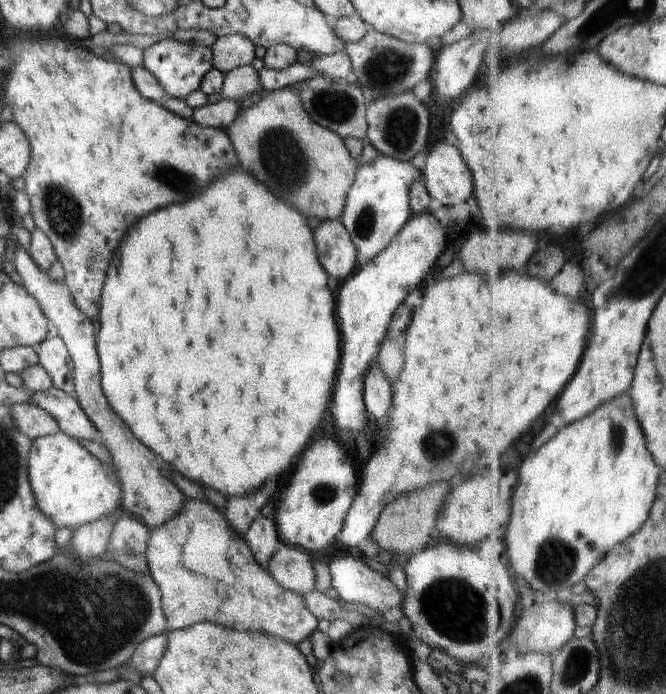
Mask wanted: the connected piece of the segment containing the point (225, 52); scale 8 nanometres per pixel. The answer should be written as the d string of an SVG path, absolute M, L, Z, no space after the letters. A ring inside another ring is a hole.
M241 34L217 38L211 49L213 68L222 74L239 66L250 66L254 62L255 46L249 38Z

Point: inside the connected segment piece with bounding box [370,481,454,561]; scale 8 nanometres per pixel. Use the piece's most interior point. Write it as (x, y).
(407, 525)

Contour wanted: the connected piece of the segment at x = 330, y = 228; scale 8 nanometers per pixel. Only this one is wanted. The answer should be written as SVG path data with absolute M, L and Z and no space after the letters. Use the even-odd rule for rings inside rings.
M339 220L322 222L314 232L314 238L318 246L318 260L330 276L343 282L357 271L358 252Z

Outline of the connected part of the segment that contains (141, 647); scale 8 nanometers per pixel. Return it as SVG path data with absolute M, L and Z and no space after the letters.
M166 633L147 638L134 649L132 658L125 664L134 672L138 672L140 677L151 676L158 668L162 655L166 652L166 646L168 646Z

